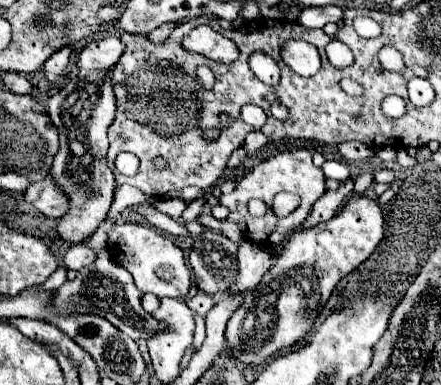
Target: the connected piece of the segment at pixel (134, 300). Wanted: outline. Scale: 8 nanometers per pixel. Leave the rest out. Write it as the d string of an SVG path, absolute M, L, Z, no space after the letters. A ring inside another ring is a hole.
M100 248L94 252L96 252L94 264L90 264L88 270L80 270L76 280L72 282L68 280L56 290L56 308L60 310L60 314L72 314L72 312L100 314L136 342L156 336L160 332L158 320L152 318L152 314L148 314L142 308L142 292L134 286L134 280L128 274L128 270L122 268L112 258L108 248Z

